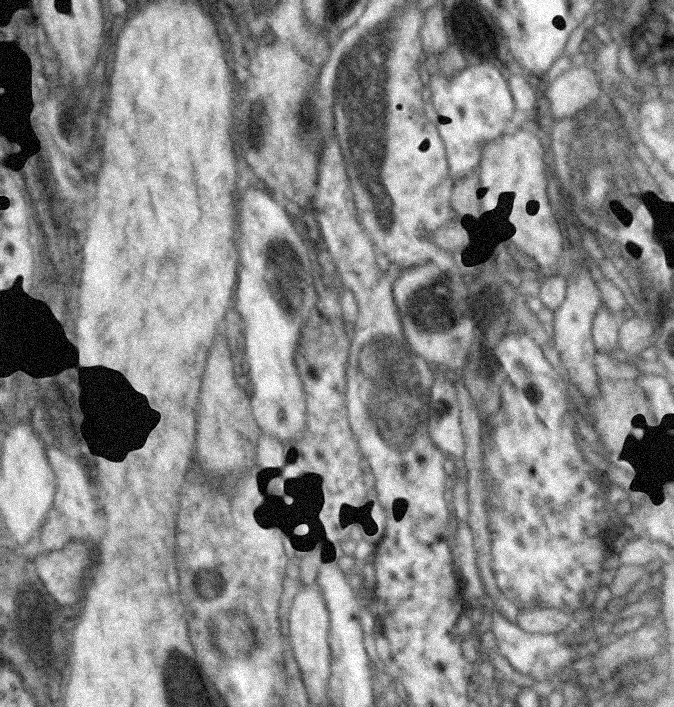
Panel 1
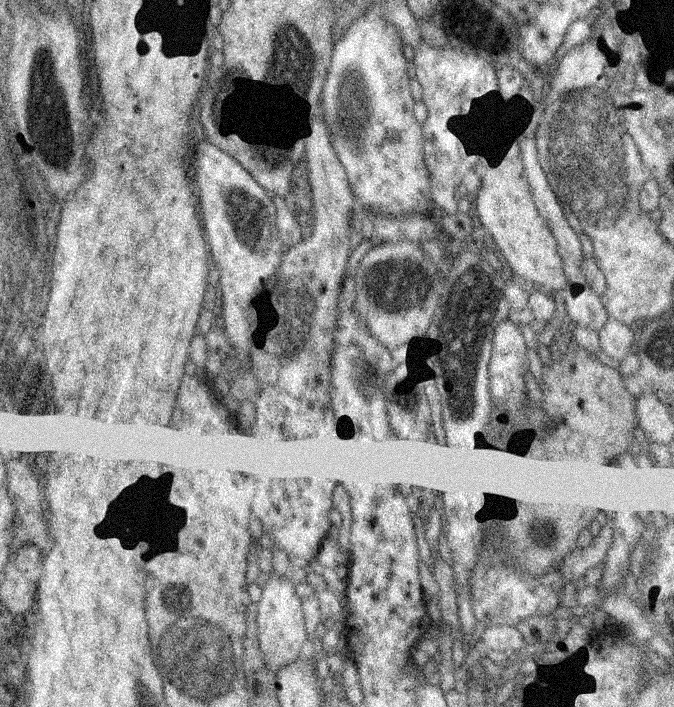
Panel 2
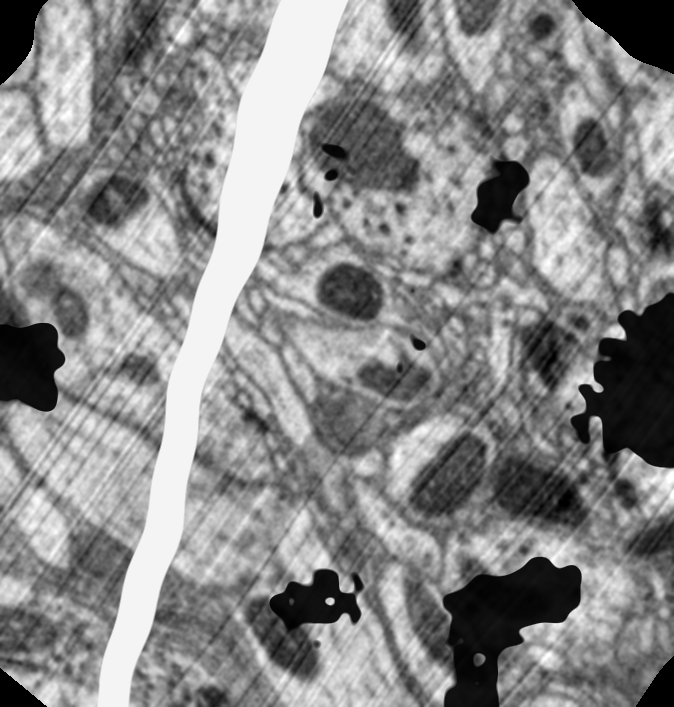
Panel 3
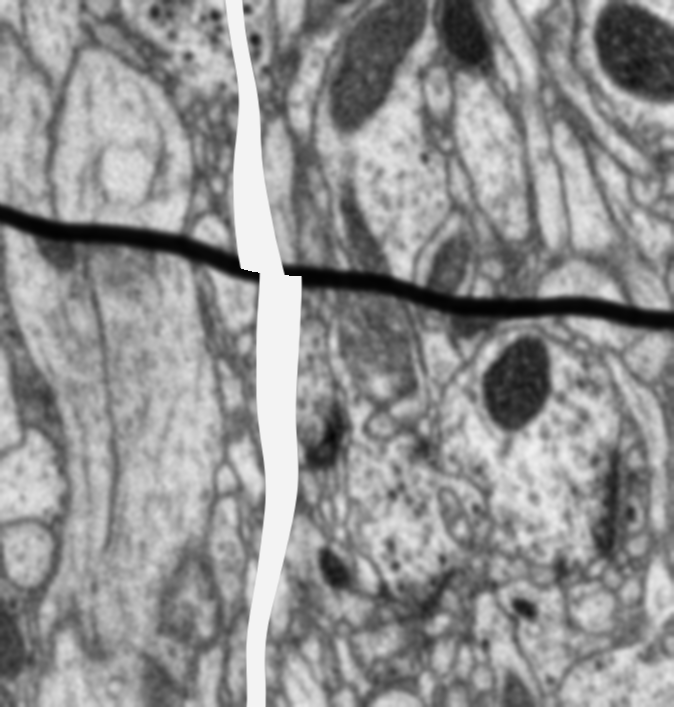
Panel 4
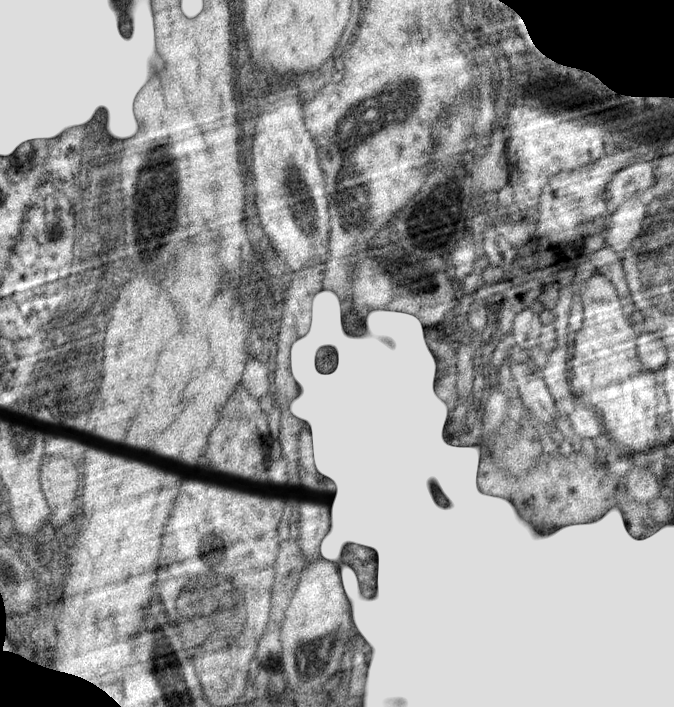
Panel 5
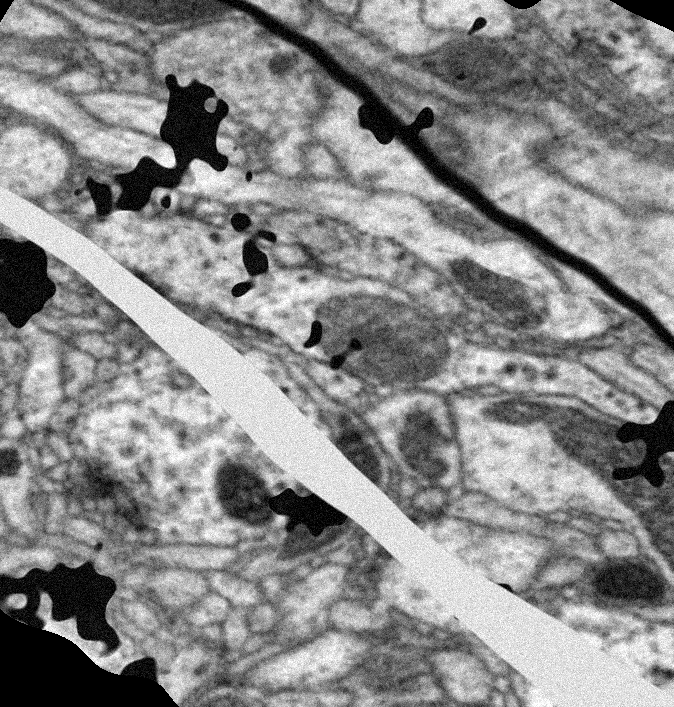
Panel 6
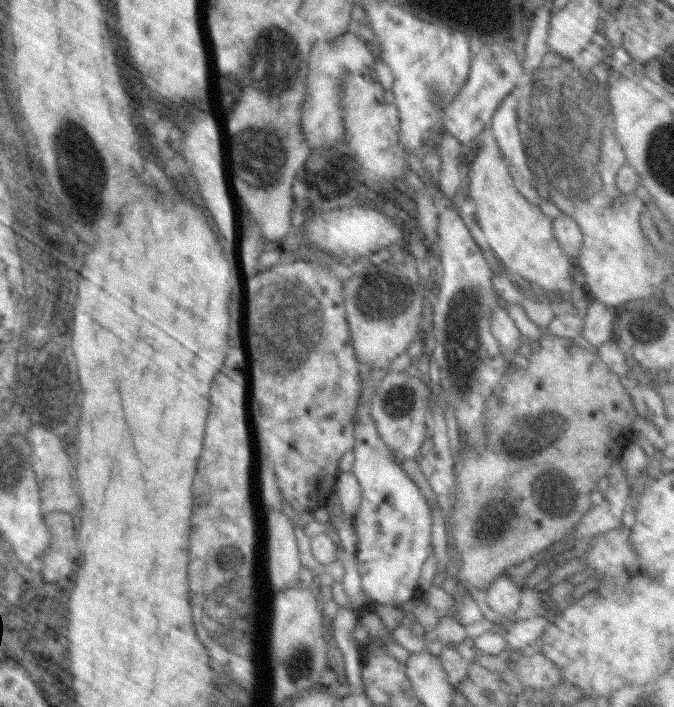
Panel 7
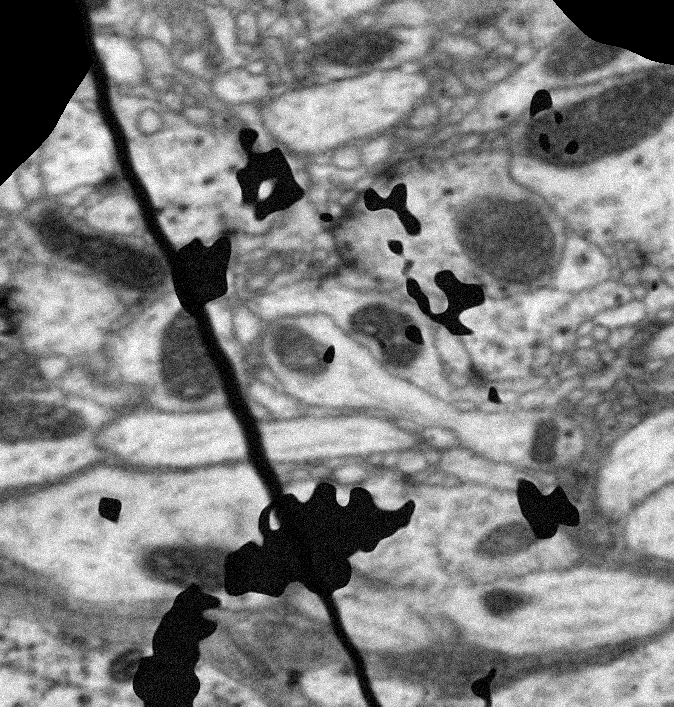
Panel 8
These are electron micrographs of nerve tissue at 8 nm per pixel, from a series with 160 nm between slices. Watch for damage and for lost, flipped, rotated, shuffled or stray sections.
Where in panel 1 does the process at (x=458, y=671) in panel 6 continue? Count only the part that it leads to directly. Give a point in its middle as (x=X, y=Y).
(x=568, y=95)

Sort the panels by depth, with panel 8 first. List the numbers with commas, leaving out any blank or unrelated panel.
8, 3, 5, 7, 2, 1, 6, 4

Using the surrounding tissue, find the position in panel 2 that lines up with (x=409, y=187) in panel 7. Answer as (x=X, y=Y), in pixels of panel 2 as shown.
(x=410, y=180)

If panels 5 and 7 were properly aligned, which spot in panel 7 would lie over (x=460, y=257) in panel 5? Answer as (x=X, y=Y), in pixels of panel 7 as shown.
(x=376, y=188)

